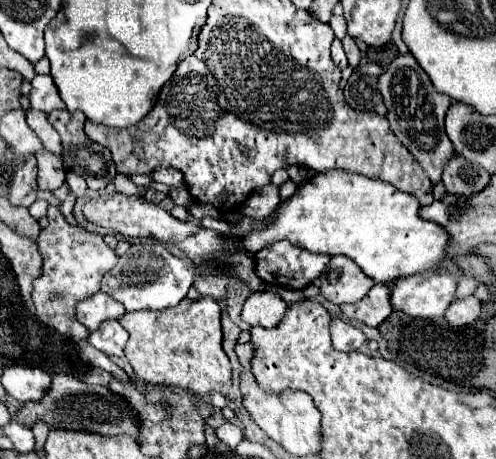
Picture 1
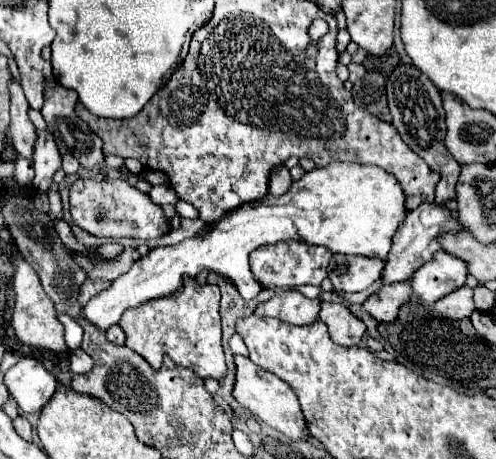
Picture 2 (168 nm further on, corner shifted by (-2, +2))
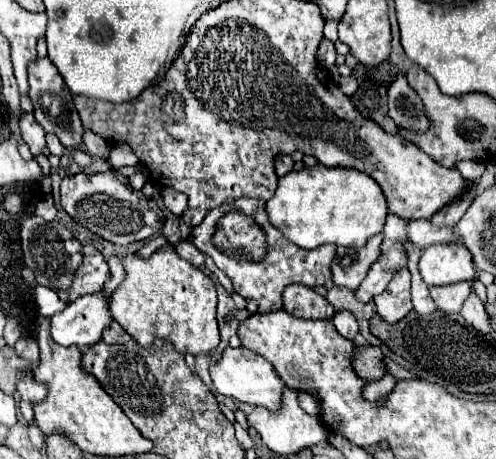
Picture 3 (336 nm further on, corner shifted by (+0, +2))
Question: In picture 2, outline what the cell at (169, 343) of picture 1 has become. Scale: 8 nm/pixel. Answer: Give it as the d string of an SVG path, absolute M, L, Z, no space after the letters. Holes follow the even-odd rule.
M186 280L186 288L174 296L150 300L122 314L120 328L126 334L126 346L146 358L154 370L160 368L162 356L170 356L176 364L190 368L202 380L222 380L226 376L226 360L220 344L218 302L218 286L200 286L196 280Z

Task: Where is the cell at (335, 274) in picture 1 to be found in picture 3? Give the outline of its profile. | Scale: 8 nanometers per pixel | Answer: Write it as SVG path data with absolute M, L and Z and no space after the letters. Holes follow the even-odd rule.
M382 234L372 236L366 246L362 248L344 248L340 246L336 252L336 258L332 262L332 280L336 286L346 286L350 290L356 290L364 276L370 270L370 264L374 264L380 256L380 244Z

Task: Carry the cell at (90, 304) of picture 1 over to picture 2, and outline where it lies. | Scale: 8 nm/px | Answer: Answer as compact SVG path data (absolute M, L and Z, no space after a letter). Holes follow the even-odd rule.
M86 280L86 282L82 284L82 288L80 288L80 296L78 296L78 302L80 302L80 304L86 304L90 298L94 298L98 292L106 290L108 286L110 286L110 282L106 282L106 280L100 280L100 282L92 282L92 280Z

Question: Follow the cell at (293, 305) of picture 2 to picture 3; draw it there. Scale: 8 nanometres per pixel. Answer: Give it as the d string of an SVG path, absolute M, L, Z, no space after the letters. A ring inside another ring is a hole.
M290 284L284 290L284 310L298 318L312 320L334 316L334 306L314 288L304 288L304 284Z

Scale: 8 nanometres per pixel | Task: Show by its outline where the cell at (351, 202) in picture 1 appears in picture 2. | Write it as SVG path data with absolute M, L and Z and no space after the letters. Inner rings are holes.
M330 162L292 182L290 190L280 198L266 196L244 204L234 212L226 212L226 216L210 224L210 230L204 234L194 234L174 246L152 248L132 264L130 272L118 276L108 290L100 292L84 306L84 318L100 330L106 330L118 324L124 310L182 290L182 276L196 278L202 270L228 278L244 300L252 300L260 292L260 284L250 272L250 252L280 240L320 244L334 254L358 254L386 262L392 238L402 226L402 218L406 218L404 202L402 186L398 186L390 174L382 172L382 168L354 162Z

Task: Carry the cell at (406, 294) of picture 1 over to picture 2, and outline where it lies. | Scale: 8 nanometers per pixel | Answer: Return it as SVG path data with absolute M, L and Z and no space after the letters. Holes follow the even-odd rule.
M438 250L430 262L414 272L410 282L414 296L422 304L434 304L446 294L454 292L458 286L464 286L466 274L468 268L464 260L458 260L456 256Z

